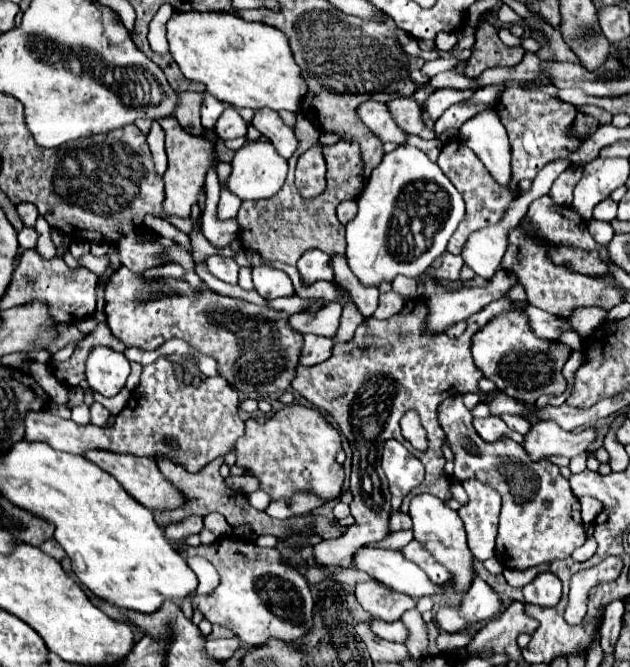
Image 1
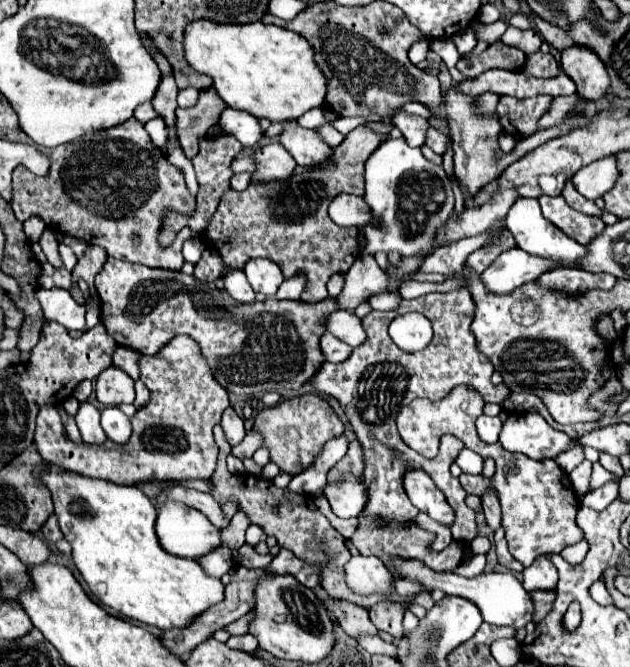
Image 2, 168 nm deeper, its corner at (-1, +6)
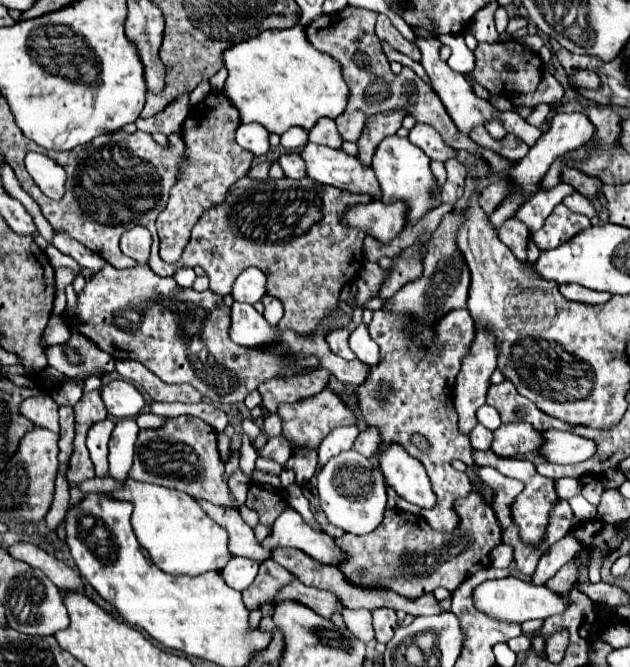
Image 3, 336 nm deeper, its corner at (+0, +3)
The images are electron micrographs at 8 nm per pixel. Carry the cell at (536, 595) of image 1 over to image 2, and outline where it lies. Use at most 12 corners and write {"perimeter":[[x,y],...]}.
{"perimeter":[[545,557],[523,571],[525,591],[553,591],[559,581]]}

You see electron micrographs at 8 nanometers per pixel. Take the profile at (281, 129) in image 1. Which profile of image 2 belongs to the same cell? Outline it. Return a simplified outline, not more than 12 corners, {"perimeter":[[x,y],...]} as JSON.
{"perimeter":[[295,119],[283,121],[281,145],[297,165],[329,159],[331,147]]}

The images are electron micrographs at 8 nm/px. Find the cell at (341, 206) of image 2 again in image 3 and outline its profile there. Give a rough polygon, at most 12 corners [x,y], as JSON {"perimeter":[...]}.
{"perimeter":[[404,202],[350,208],[344,224],[388,244],[404,230]]}

